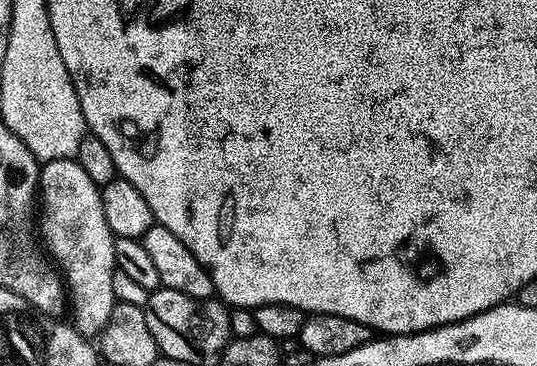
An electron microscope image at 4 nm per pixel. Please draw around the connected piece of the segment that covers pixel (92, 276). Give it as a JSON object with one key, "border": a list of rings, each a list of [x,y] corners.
{"border":[[[75,158],[46,162],[40,167],[38,234],[47,253],[62,271],[70,314],[72,310],[71,321],[76,331],[85,336],[99,335],[106,328],[117,304],[114,296],[116,238],[102,212],[100,187],[90,180],[90,176],[86,176],[86,171]]]}

